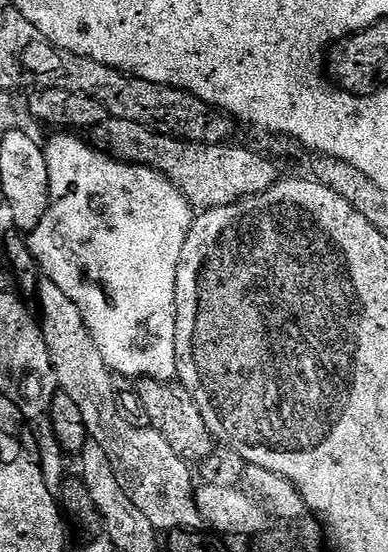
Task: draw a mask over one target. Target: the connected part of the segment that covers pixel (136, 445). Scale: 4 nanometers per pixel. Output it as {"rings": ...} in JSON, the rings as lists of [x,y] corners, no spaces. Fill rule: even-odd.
{"rings":[[[45,281],[40,287],[39,326],[59,391],[78,405],[88,438],[97,443],[99,449],[103,449],[111,469],[115,471],[119,489],[123,489],[131,506],[143,513],[143,517],[147,517],[147,521],[151,521],[158,532],[196,528],[199,516],[195,510],[195,475],[189,472],[190,464],[180,459],[157,431],[130,429],[117,418],[111,391],[109,395],[111,372],[105,366],[95,341],[89,336],[79,309],[71,297],[67,297],[67,293],[63,293],[63,289],[54,283]]]}

